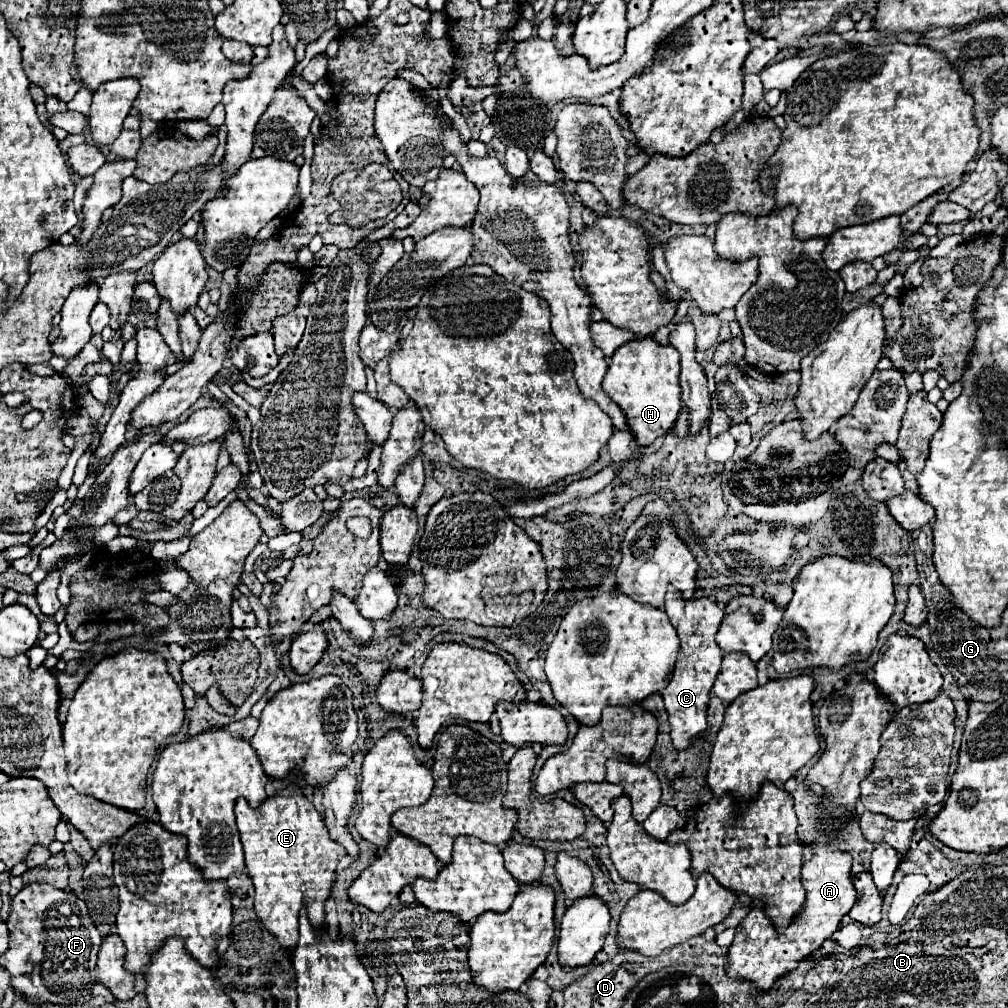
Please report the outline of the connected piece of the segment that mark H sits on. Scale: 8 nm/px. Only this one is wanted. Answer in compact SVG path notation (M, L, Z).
M650 337L630 341L622 345L602 379L602 389L606 395L620 405L626 415L626 423L636 437L640 447L650 447L658 437L666 435L682 409L680 401L680 355L670 345L664 347Z

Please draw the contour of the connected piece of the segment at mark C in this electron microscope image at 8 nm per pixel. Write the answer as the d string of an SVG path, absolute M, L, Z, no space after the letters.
M668 593L664 611L678 631L680 637L680 655L676 661L676 667L672 671L672 681L662 691L662 699L666 705L666 711L670 715L670 739L676 749L688 749L692 741L706 731L706 709L710 701L710 689L714 685L714 679L720 671L722 651L716 645L716 633L724 617L724 609L710 601L708 597L702 599L682 599L680 593Z

